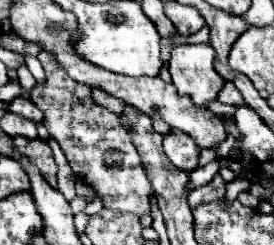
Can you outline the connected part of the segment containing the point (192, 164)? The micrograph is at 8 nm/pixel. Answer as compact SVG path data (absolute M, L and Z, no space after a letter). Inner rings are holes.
M171 130L169 134L163 136L163 150L167 154L167 158L183 168L183 170L190 172L198 166L198 160L201 150L199 146L195 146L195 142L191 142L183 132L179 130Z

